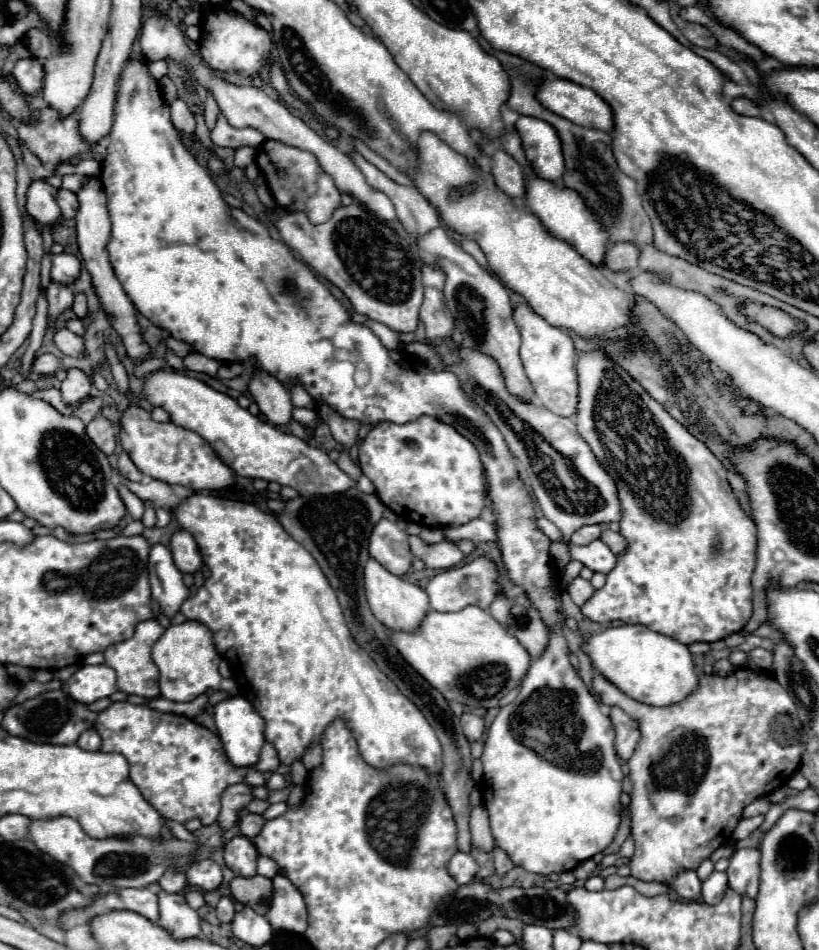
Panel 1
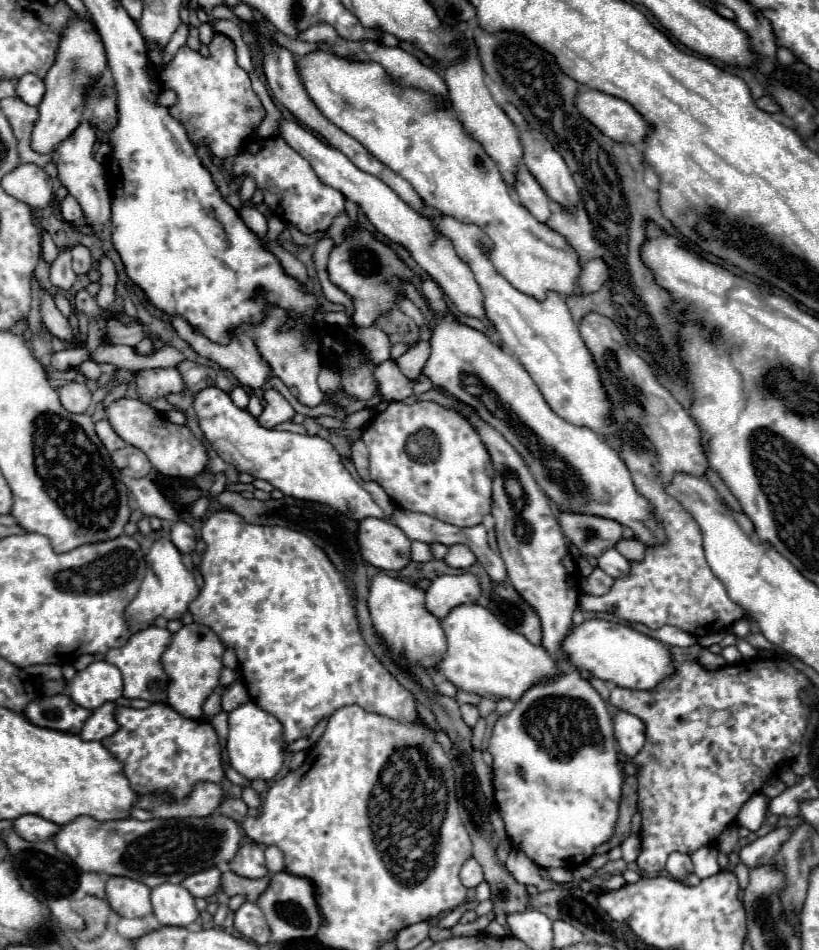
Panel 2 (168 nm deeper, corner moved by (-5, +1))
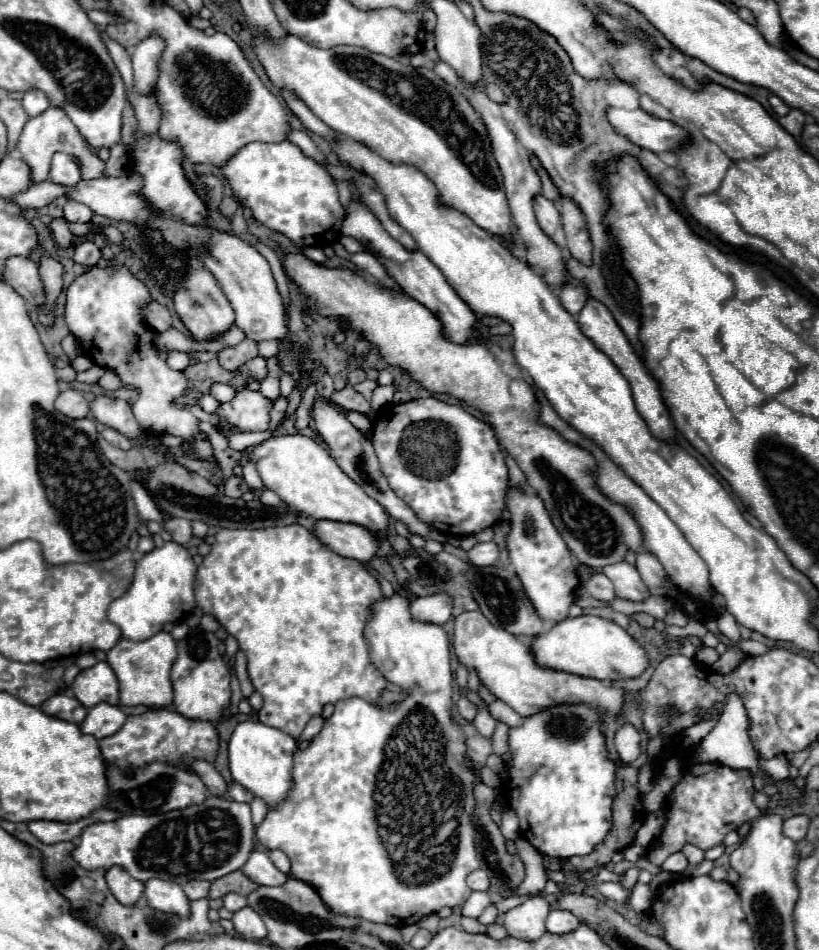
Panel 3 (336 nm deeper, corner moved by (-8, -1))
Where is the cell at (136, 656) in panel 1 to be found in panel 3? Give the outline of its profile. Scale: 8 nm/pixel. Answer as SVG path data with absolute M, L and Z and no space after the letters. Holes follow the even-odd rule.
M158 632L148 640L134 642L122 638L110 652L108 664L120 682L120 704L122 706L138 706L144 704L148 708L164 708L172 704L172 684L170 684L170 668L176 658L176 640L168 632Z

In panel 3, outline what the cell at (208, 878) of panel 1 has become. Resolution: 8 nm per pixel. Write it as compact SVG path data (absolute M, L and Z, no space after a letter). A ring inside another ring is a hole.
M190 880L190 884L184 884L184 892L190 900L200 900L208 898L210 892L210 882L208 880Z

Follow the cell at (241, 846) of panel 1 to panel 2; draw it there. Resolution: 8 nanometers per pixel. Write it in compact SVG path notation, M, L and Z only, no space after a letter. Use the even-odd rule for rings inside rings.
M255 842L243 844L239 848L239 854L235 856L235 862L231 862L229 870L245 878L263 878L271 874L265 866L265 848Z

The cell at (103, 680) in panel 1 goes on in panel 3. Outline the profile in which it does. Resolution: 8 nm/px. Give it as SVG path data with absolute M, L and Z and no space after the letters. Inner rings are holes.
M98 662L96 666L82 670L72 684L72 692L86 708L100 702L118 704L118 680L106 662Z

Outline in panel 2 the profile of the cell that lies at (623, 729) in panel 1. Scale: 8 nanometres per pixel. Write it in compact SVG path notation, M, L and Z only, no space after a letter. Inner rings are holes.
M619 710L613 718L613 724L615 724L615 738L619 744L619 750L625 756L633 758L643 748L643 742L645 742L643 722L639 718L635 718L633 714Z

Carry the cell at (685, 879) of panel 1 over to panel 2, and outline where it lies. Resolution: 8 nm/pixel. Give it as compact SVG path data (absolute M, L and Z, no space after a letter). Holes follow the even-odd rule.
M673 852L667 860L667 872L675 878L675 880L683 880L689 872L693 872L693 864L689 854L681 854L681 852Z

